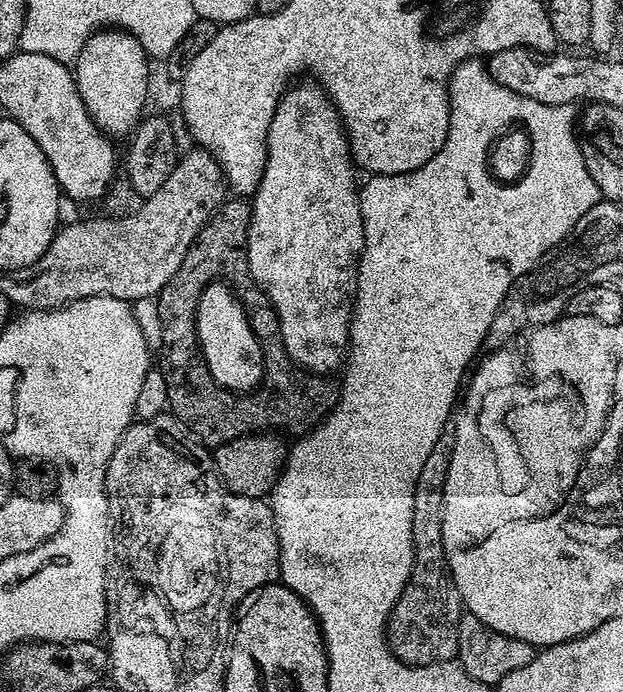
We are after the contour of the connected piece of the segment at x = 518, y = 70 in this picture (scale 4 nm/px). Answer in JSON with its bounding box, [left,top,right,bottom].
[486,47,590,106]

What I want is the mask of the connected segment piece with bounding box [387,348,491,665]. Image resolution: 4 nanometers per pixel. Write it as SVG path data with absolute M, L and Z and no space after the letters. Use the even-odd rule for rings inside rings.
M472 348L473 356L464 360L464 368L460 368L460 380L456 380L456 388L452 388L452 404L448 404L448 416L444 416L444 424L440 424L440 442L438 448L428 448L428 456L424 456L424 464L420 464L420 471L414 477L414 514L412 515L412 547L416 554L416 584L410 588L404 588L403 594L398 598L394 610L388 619L389 631L392 631L395 643L402 644L400 650L402 659L406 664L432 665L445 663L455 659L464 653L464 648L459 648L460 636L456 636L456 628L469 628L472 630L490 631L489 622L483 616L474 612L456 612L456 588L444 588L444 576L442 570L450 564L448 548L444 537L444 507L447 504L448 476L451 476L452 460L455 460L457 436L459 436L460 419L463 419L464 408L467 408L468 397L476 382L476 376L481 377L484 369L481 361L482 348ZM440 456L440 469L438 477L432 479L436 472L436 463Z

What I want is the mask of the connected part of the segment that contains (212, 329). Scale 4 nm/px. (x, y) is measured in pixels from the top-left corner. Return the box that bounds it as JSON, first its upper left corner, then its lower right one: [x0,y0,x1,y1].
[194,282,265,393]

